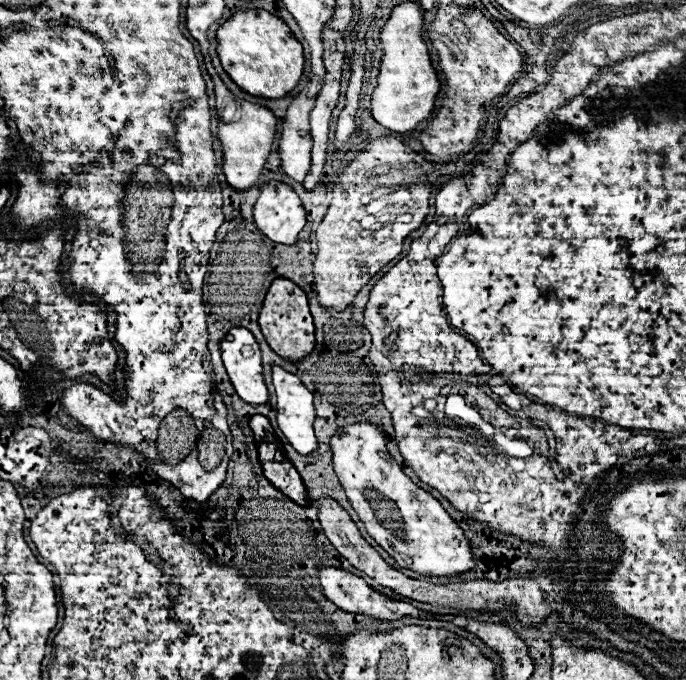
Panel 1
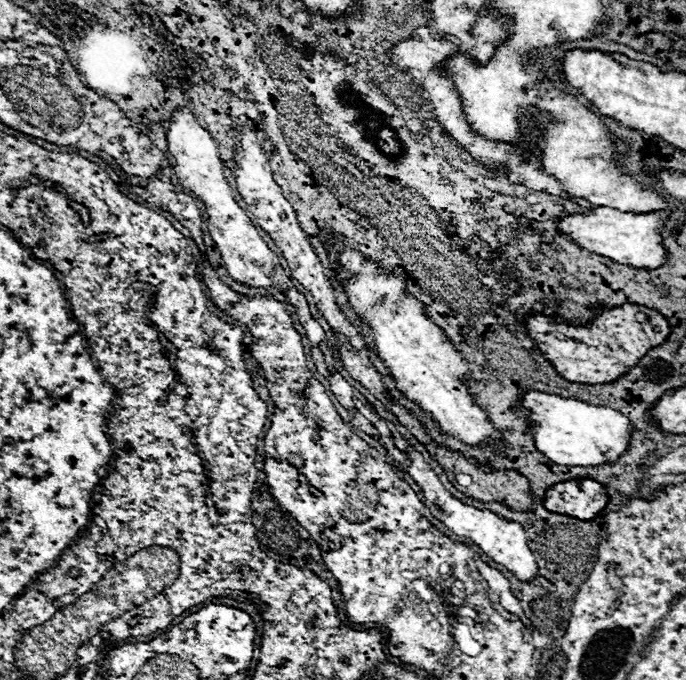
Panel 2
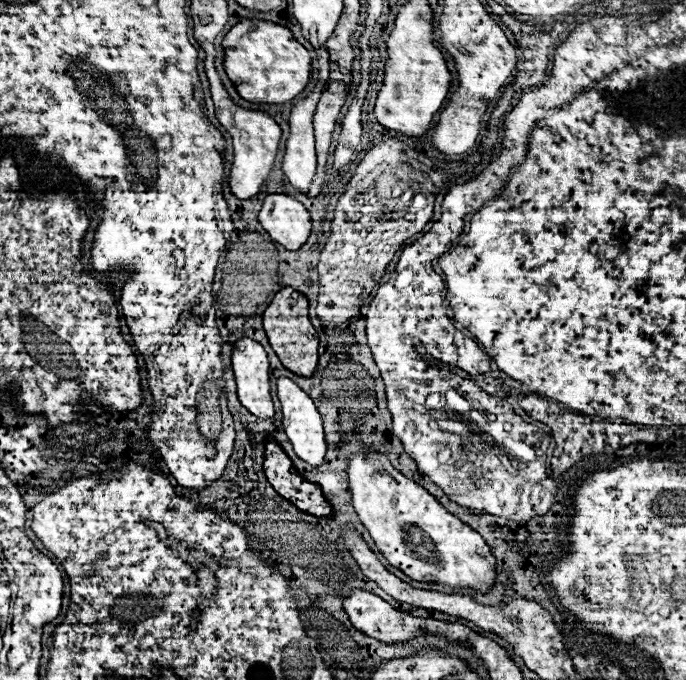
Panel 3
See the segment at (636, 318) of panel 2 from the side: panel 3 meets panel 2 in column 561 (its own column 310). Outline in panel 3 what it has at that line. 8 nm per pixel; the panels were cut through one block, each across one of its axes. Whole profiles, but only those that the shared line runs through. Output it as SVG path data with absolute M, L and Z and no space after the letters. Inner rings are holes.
M282 288L264 312L264 330L280 362L298 376L312 376L318 364L318 334L308 320L308 298L294 288Z

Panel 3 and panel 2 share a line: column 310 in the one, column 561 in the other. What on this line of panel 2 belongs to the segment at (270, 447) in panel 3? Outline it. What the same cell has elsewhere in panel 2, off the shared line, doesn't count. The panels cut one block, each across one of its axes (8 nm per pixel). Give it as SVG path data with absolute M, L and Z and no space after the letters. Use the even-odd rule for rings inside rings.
M570 480L548 488L544 506L550 512L572 516L578 520L596 518L608 504L608 492L594 480Z

